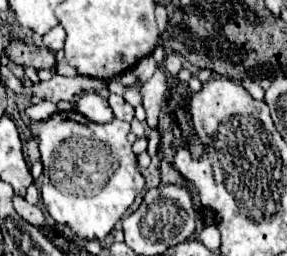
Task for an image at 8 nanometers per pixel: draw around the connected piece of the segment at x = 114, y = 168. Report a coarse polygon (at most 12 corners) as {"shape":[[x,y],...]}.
{"shape":[[34,122],[42,200],[104,240],[144,190],[130,124]]}

